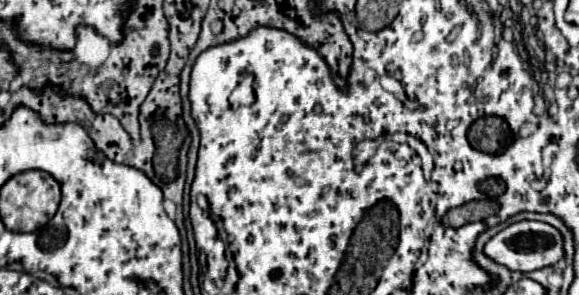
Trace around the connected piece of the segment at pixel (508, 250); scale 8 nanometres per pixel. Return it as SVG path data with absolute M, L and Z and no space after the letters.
M515 222L511 226L507 226L505 230L501 230L499 234L495 234L483 248L485 256L491 258L493 262L509 268L509 270L517 270L517 272L531 272L531 270L539 270L545 266L551 266L555 262L559 262L563 258L563 238L561 234L545 224L545 222Z

